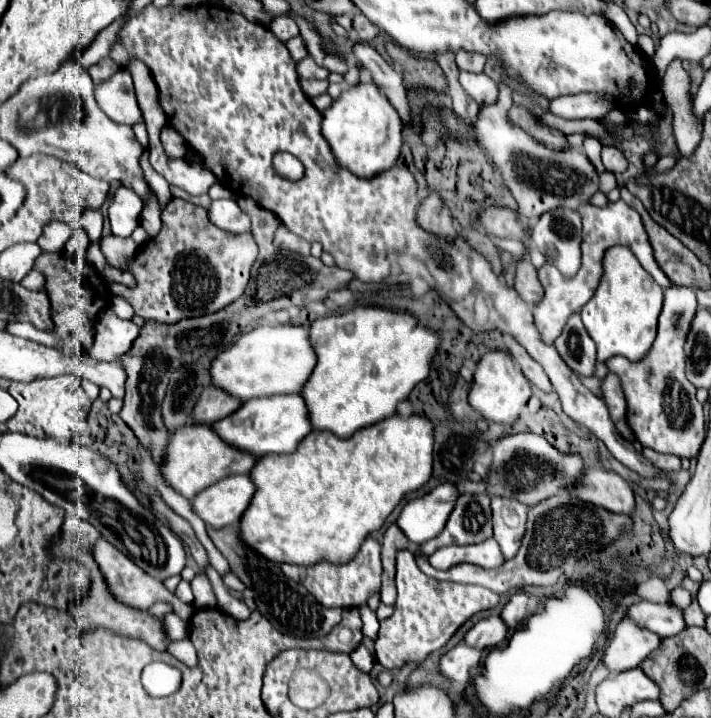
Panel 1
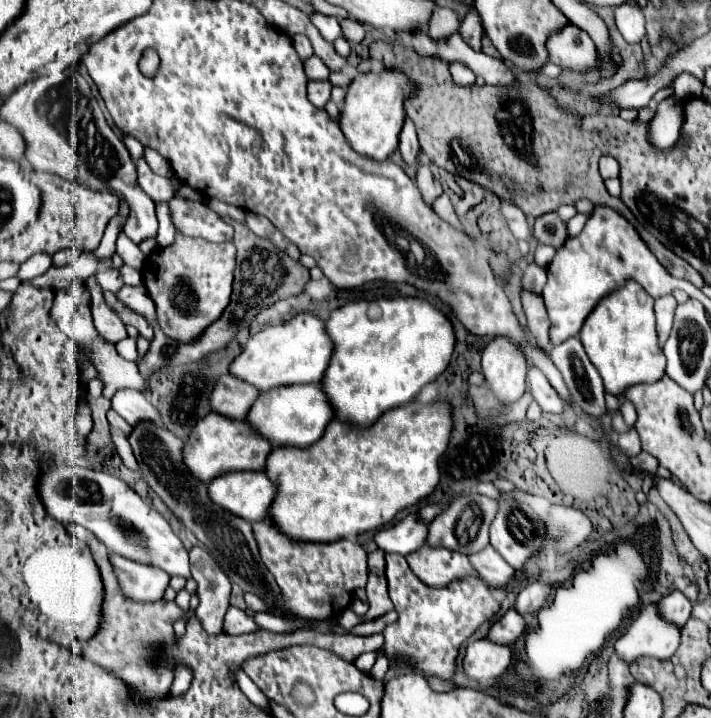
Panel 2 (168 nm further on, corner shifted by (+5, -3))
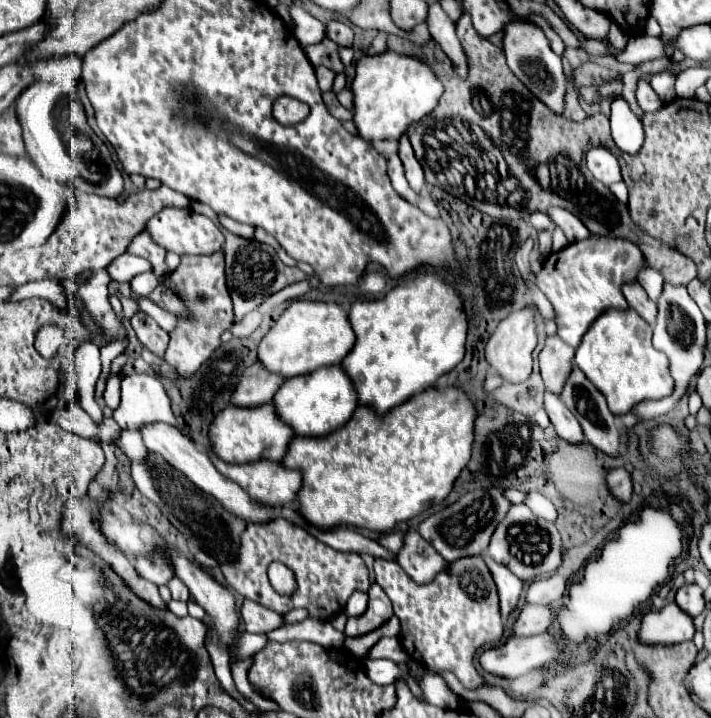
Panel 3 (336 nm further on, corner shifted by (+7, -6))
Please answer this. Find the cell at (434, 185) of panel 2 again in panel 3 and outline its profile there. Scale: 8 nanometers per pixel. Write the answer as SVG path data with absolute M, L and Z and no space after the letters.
M406 134L400 138L400 158L402 158L404 170L406 170L406 180L410 182L410 186L412 186L416 192L422 192L424 186L426 186L424 172L422 172L422 166L418 164L418 160L416 160L416 156L414 156L412 144L410 144L410 140L408 140Z

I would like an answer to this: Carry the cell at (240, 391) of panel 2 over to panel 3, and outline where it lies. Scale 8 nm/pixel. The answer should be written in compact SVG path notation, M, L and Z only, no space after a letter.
M256 362L238 380L238 386L234 388L230 404L238 408L254 408L260 404L268 404L274 398L280 384L282 384L282 378L278 374L268 374Z

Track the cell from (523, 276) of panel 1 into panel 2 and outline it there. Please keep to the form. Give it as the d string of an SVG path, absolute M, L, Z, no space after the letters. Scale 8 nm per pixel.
M522 291L522 305L524 305L524 313L528 317L528 329L532 333L532 337L536 339L536 345L544 351L550 353L552 343L550 343L550 321L548 321L548 313L544 307L544 301L540 295L534 295L530 291Z

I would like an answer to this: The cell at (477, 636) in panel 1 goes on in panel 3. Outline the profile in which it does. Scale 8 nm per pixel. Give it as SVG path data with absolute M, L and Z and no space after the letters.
M526 604L512 628L514 636L534 636L534 634L542 634L548 630L552 622L552 610L548 606L534 606L534 604Z

